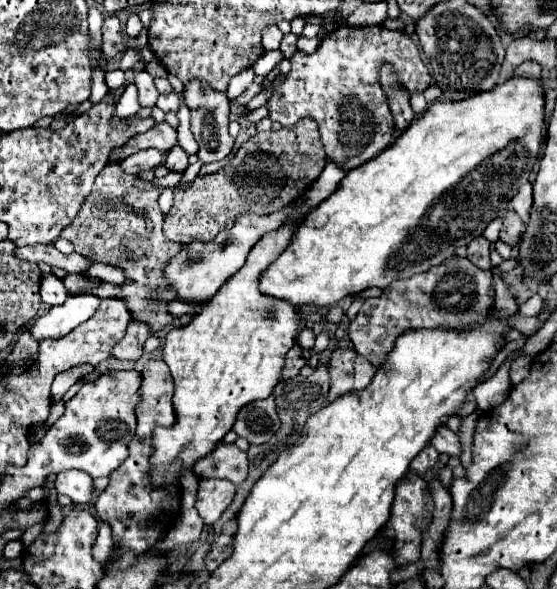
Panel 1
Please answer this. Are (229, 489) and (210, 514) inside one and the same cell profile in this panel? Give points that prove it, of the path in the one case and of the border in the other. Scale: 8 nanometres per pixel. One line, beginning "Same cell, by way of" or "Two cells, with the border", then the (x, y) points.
Same cell, by way of (217, 501)

